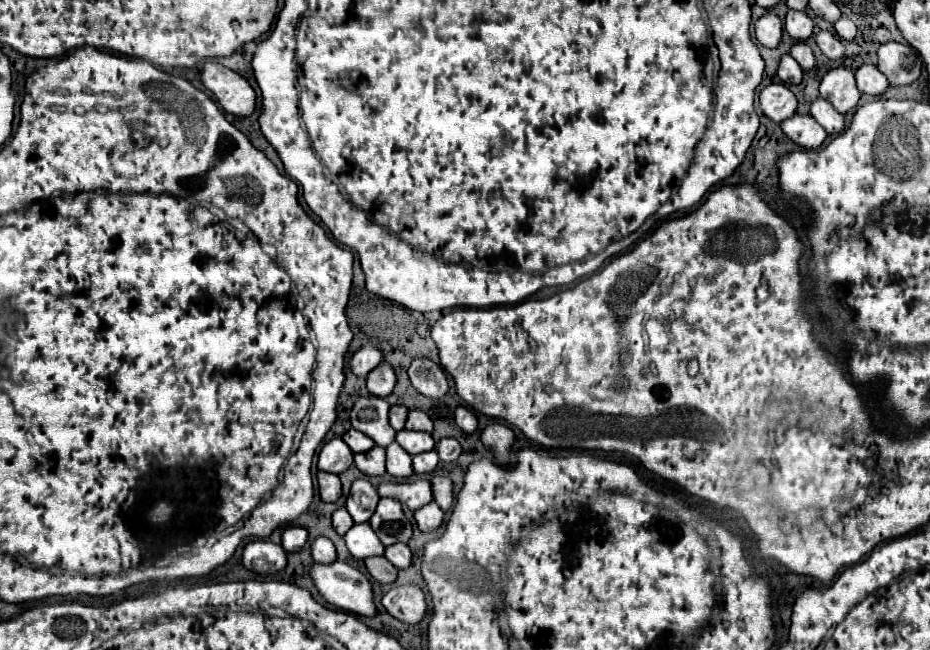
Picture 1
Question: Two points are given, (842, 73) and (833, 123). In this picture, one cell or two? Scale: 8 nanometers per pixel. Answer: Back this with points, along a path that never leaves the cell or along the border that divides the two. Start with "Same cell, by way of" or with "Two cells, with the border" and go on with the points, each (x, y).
Two cells, with the border (820, 97), (824, 98), (827, 102), (829, 102), (831, 106), (833, 106), (833, 108), (835, 108), (835, 110), (838, 110), (843, 115)

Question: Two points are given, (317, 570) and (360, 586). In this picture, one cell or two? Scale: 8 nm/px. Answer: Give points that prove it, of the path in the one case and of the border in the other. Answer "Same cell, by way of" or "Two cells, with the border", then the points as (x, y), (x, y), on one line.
Same cell, by way of (357, 590)

